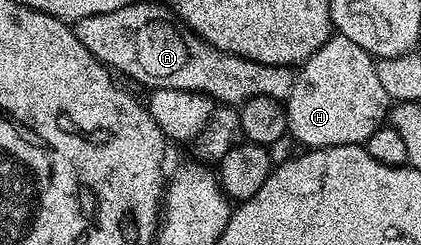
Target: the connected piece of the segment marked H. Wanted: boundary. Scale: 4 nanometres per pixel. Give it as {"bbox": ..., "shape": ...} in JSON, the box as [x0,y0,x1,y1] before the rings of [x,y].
{"bbox":[284,34,392,149],"shape":[[[334,34],[329,40],[316,50],[308,59],[302,61],[293,77],[290,96],[284,101],[286,106],[286,130],[289,139],[303,144],[303,149],[331,148],[332,146],[352,146],[353,144],[365,145],[368,138],[377,128],[387,123],[392,107],[388,93],[380,83],[380,76],[376,67],[375,57],[364,51],[352,38]]]}

